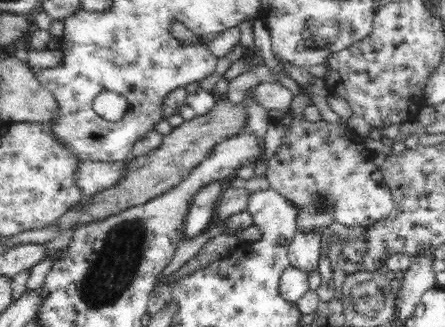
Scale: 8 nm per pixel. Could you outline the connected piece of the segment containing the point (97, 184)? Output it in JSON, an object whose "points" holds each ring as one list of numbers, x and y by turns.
{"points":[[132,157,117,162,79,162,75,174,76,186,86,196,100,193,121,181,122,174,129,169,128,163,131,160]]}

